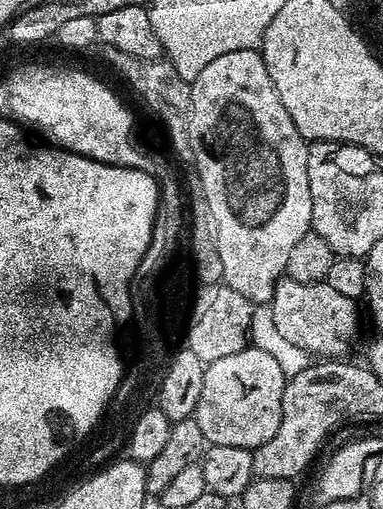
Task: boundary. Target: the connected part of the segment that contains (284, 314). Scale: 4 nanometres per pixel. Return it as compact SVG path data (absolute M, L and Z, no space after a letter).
M288 277L279 279L274 287L274 297L269 304L272 317L276 317L276 329L292 345L298 345L311 357L338 357L350 343L358 327L358 311L355 300L343 297L326 282L301 283Z

